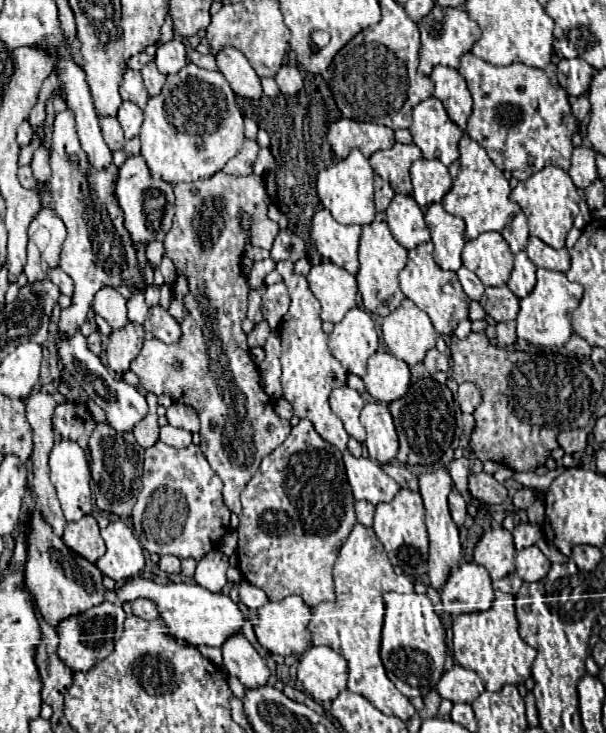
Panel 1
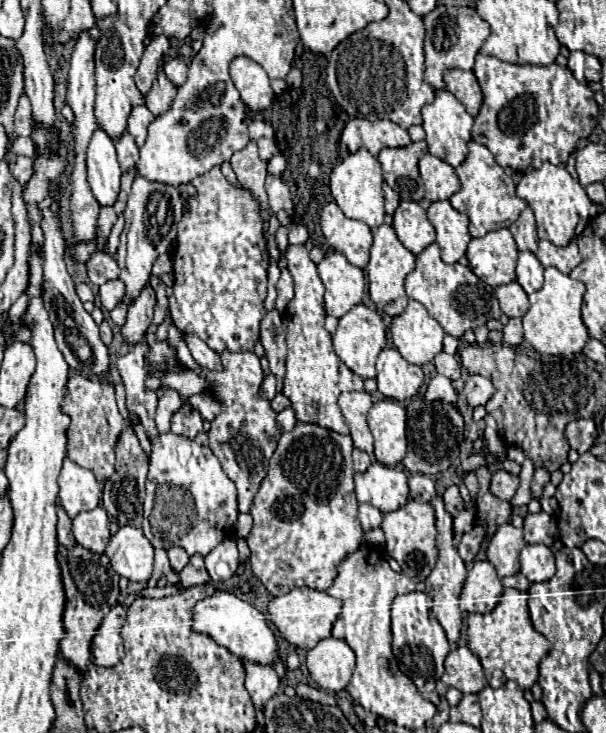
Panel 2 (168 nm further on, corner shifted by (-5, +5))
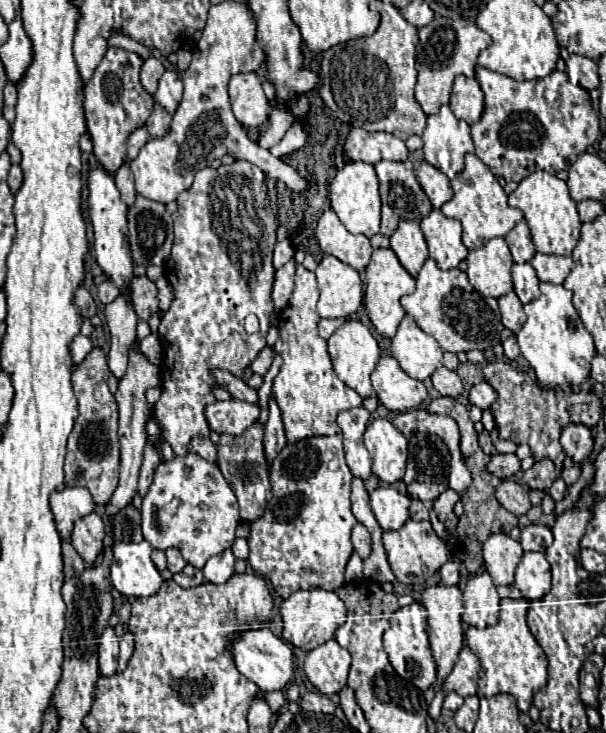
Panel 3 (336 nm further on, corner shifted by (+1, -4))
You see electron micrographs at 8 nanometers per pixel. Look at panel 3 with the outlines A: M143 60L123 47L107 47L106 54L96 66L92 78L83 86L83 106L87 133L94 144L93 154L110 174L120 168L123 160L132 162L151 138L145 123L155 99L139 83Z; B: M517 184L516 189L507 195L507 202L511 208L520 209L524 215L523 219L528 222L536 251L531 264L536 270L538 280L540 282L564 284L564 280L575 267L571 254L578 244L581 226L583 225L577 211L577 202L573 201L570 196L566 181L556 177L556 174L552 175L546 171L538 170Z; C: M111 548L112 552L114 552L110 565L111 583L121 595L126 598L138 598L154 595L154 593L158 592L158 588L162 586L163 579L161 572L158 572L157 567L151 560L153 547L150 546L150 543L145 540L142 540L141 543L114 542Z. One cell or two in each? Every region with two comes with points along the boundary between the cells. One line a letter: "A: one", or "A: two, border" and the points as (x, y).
A: two, border (144, 126), (138, 126), (127, 136), (125, 141), (127, 159)
B: two, border (536, 252), (553, 254), (570, 256)
C: one

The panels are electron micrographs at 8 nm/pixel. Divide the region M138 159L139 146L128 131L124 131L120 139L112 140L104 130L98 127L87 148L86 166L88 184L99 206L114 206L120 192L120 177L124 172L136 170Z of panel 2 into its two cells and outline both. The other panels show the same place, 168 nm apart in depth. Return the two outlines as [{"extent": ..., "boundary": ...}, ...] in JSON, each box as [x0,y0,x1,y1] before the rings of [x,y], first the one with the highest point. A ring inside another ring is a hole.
[{"extent":[86,127,122,206],"boundary":[[[99,127],[92,135],[86,155],[87,179],[99,206],[114,206],[118,200],[122,170],[115,140]]]},{"extent":[115,131,139,173],"boundary":[[[124,131],[121,138],[115,140],[115,149],[122,173],[137,169],[139,146],[128,131]]]}]

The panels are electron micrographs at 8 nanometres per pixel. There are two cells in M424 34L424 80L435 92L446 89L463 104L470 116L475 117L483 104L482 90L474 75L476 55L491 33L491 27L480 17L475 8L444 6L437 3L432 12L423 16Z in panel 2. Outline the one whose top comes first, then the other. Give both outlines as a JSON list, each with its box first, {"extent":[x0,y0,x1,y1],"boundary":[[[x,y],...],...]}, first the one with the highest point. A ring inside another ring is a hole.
[{"extent":[423,3,491,92],"boundary":[[[437,3],[432,12],[423,16],[423,23],[425,27],[423,77],[435,92],[440,92],[446,87],[444,80],[446,70],[473,71],[476,55],[490,36],[491,27],[480,17],[475,8],[444,6],[441,3]]]},{"extent":[444,69,483,117],"boundary":[[[459,69],[446,70],[444,80],[445,89],[460,100],[470,116],[475,117],[483,104],[483,95],[474,72]]]}]

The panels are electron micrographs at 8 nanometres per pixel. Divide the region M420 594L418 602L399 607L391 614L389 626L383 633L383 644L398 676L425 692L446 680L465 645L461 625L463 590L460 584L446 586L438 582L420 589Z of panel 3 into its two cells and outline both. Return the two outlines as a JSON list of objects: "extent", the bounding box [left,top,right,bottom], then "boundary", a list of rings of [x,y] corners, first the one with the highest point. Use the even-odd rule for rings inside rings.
[{"extent":[419,583,465,685],"boundary":[[[434,583],[426,588],[420,589],[419,602],[427,611],[427,634],[429,638],[432,656],[437,665],[437,685],[446,680],[451,673],[459,651],[465,645],[465,632],[462,630],[461,616],[463,613],[463,590],[460,584],[446,586],[443,583]]]},{"extent":[383,601,437,692],"boundary":[[[415,601],[412,605],[396,609],[383,633],[384,649],[394,671],[422,692],[437,685],[437,665],[432,656],[427,628],[427,611],[419,601]]]}]

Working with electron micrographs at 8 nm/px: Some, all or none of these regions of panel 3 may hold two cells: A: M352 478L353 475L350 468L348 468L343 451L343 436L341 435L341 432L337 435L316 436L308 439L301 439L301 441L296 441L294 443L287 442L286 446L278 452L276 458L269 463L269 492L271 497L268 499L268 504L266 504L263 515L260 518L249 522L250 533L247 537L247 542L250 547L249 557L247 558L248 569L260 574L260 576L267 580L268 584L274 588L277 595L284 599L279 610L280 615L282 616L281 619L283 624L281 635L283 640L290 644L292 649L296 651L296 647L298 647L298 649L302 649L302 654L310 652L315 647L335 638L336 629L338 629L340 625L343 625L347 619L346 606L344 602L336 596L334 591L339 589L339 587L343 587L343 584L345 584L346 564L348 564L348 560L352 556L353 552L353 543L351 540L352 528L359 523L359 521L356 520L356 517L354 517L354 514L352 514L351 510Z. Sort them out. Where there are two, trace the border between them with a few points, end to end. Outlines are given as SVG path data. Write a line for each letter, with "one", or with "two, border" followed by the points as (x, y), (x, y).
A: two, border (333, 592), (324, 588), (301, 589), (295, 590), (284, 600)

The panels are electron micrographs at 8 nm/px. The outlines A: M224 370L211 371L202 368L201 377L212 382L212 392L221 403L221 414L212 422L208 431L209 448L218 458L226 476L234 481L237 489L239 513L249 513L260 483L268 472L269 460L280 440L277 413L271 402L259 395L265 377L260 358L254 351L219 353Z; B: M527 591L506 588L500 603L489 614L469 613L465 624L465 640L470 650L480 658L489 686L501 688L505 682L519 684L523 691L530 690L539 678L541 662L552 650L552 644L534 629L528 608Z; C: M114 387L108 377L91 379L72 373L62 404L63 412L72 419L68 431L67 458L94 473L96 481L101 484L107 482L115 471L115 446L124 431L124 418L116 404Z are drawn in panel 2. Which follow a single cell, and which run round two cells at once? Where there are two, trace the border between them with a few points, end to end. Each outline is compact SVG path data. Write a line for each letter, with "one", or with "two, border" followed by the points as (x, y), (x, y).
A: one
B: one
C: one

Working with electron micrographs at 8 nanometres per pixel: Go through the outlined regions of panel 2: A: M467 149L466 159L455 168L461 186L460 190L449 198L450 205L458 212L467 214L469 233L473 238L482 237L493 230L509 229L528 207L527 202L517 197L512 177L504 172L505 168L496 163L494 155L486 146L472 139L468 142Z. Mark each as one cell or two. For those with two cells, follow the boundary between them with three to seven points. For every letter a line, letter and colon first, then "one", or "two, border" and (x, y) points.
A: one

